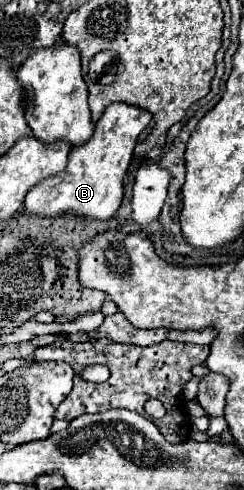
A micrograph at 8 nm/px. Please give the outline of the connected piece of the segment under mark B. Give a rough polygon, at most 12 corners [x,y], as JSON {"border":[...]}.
{"border":[[111,104],[25,214],[109,220],[151,114]]}

